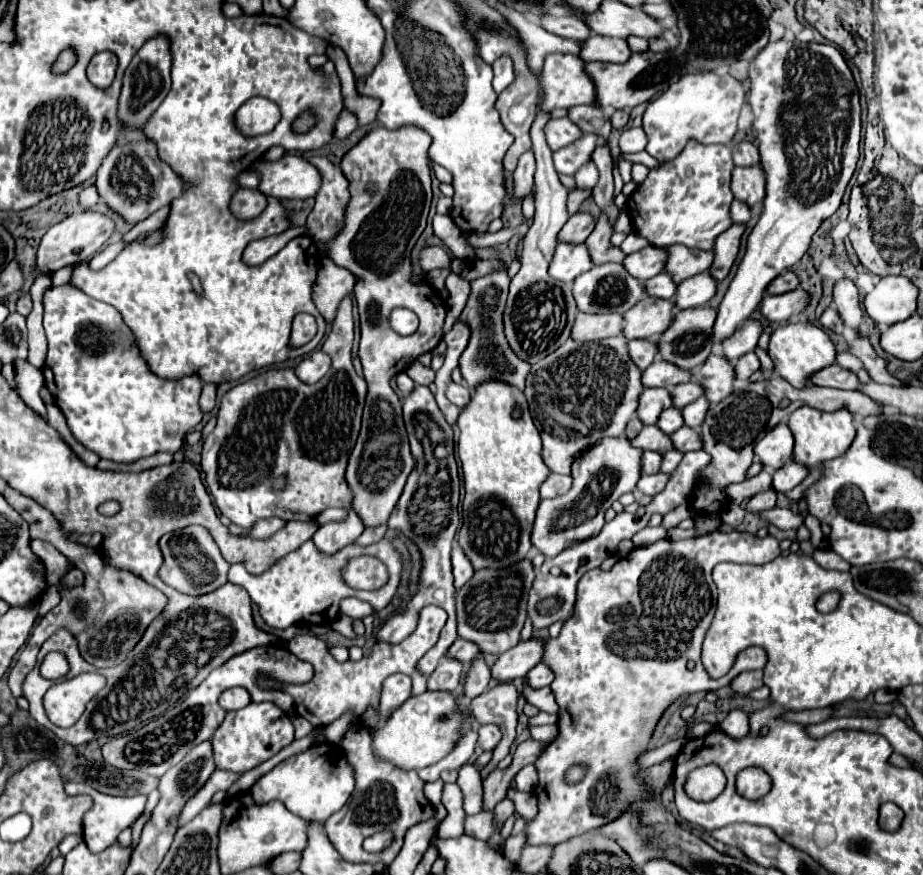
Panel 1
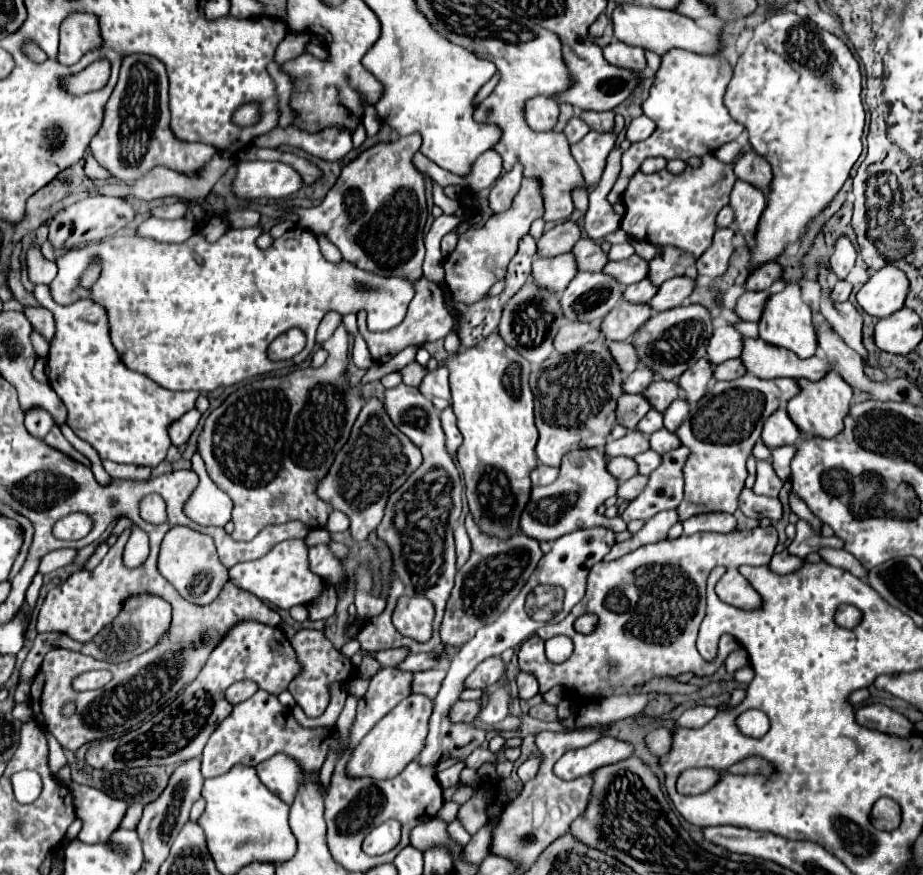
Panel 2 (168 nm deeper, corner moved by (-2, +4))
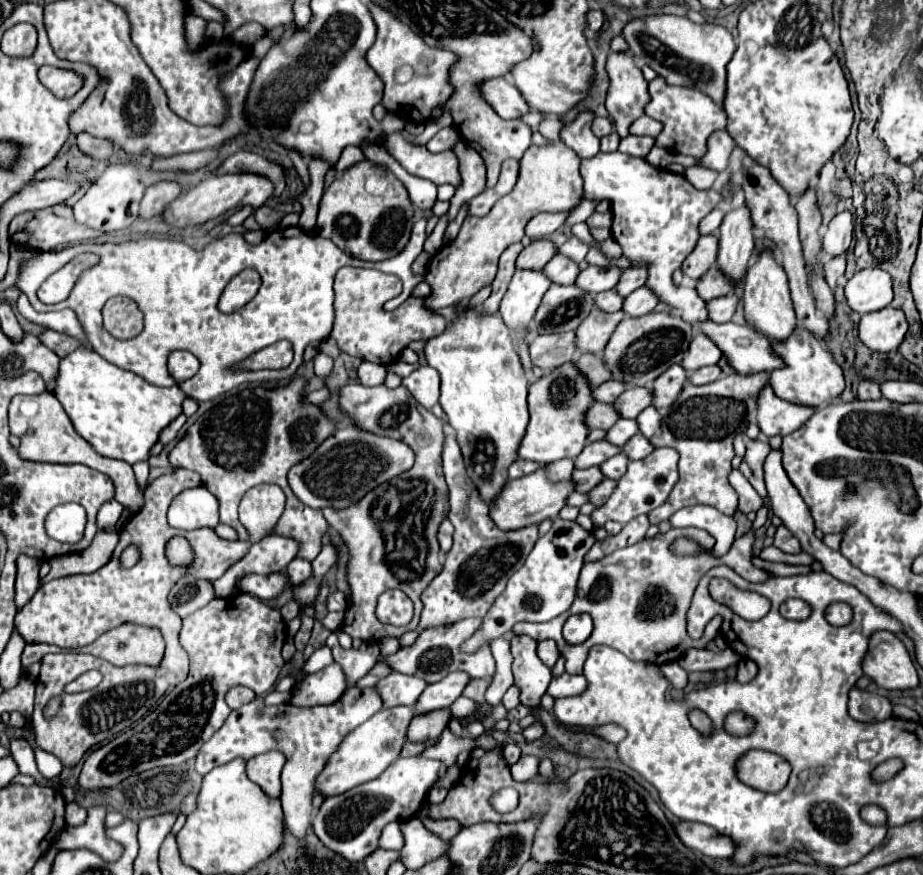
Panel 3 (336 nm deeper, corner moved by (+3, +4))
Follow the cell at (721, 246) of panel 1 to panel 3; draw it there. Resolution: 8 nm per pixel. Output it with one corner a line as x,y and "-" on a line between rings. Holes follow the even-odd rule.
705,235
697,241
689,257
685,257
681,271
689,279
697,279
705,275
715,265
715,261
717,261
717,239
713,235

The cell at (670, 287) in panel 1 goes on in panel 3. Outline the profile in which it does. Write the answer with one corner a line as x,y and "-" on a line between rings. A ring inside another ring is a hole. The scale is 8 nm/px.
605,291
605,293
597,293
595,295
595,307
605,311
605,313
615,313
621,309
621,295
617,295
615,291

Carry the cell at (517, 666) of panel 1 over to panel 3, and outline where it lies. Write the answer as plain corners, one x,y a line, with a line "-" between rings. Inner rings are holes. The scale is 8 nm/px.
449,673
443,681
427,685
413,705
415,713
421,715
437,709
449,709
449,705
463,693
467,683
469,679
465,679
465,673

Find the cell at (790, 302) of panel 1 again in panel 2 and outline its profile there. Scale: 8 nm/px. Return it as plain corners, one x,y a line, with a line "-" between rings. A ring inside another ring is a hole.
746,291
736,305
736,313
744,319
744,321
754,321
758,323
762,313
764,313
764,305
770,299
770,291

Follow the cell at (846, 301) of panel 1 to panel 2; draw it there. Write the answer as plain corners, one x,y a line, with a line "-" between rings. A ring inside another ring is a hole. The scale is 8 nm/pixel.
840,237
836,241
834,253
830,257
830,269
832,269
832,273
838,279
846,279
848,273
850,273
850,269
854,267
854,261
856,261
856,249
854,249
854,245
850,243
848,237

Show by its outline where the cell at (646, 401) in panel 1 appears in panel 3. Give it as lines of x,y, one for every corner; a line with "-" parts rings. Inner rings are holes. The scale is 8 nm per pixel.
593,403
587,411
585,411
585,425
589,429
611,429
613,423
617,421
617,411
613,409
613,405
599,405

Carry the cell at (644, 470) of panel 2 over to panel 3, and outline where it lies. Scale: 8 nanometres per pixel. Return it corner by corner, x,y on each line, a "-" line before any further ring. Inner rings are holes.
617,453
617,455
613,455
611,459
603,461
603,463
599,465
599,469
601,469
601,473
603,473
605,477
617,479
617,477
621,477
621,473
625,473
627,461
629,461
629,459
627,459
623,453

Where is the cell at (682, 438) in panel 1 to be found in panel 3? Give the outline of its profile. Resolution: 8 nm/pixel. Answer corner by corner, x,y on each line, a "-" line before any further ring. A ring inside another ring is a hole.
633,435
625,445
623,445
623,453
629,459
643,459
653,451
653,445
649,445
649,439
641,437
641,435

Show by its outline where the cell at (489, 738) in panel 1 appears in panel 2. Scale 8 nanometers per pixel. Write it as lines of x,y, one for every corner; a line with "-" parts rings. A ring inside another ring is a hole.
500,687
480,713
480,721
486,725
498,725
508,715
508,687

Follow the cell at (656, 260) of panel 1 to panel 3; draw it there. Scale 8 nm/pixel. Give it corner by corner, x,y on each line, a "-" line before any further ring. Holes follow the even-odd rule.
587,267
577,275
575,285
579,289
587,291
587,293
601,293
601,291
613,289
617,279
619,279
619,269
617,267
611,267
611,269

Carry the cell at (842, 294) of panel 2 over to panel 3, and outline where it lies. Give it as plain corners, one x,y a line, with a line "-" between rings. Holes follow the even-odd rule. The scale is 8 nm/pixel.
839,255
839,257
831,257
825,261
823,265
823,273
825,273
825,281
829,283
829,287
835,285
835,281
845,273
845,255

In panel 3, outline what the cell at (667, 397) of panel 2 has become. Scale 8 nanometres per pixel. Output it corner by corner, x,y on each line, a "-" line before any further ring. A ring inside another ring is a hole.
629,387
613,403
615,411
623,419
635,419
649,405
651,405
651,397
647,387

